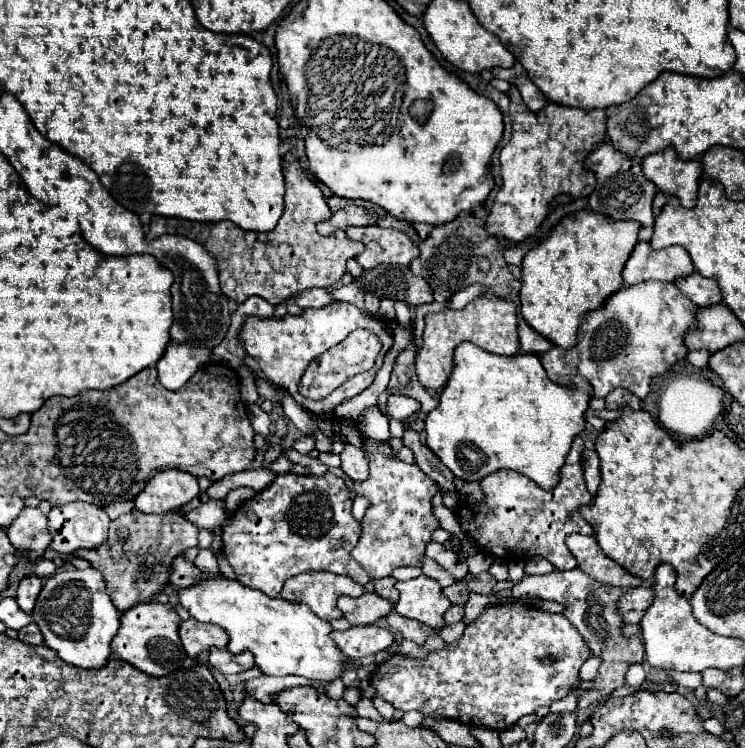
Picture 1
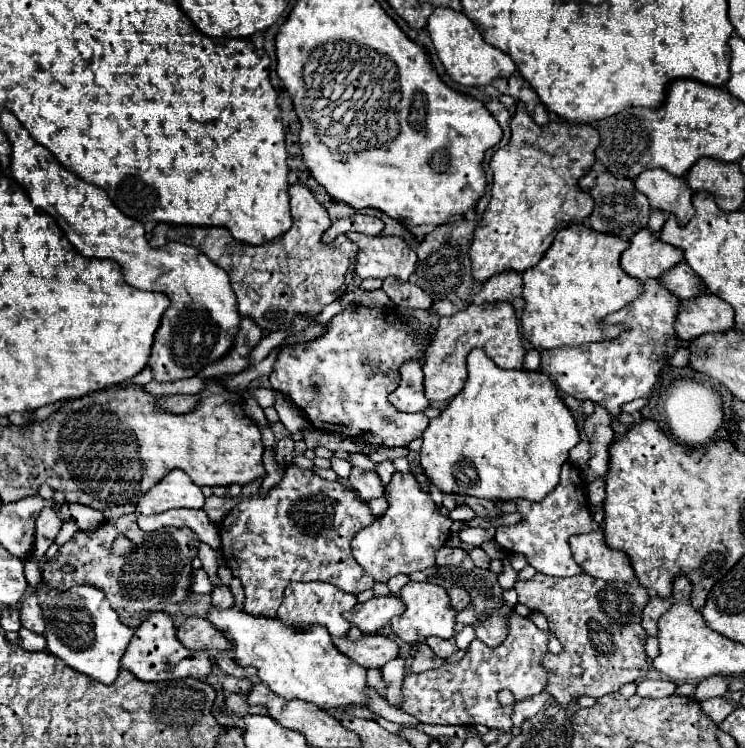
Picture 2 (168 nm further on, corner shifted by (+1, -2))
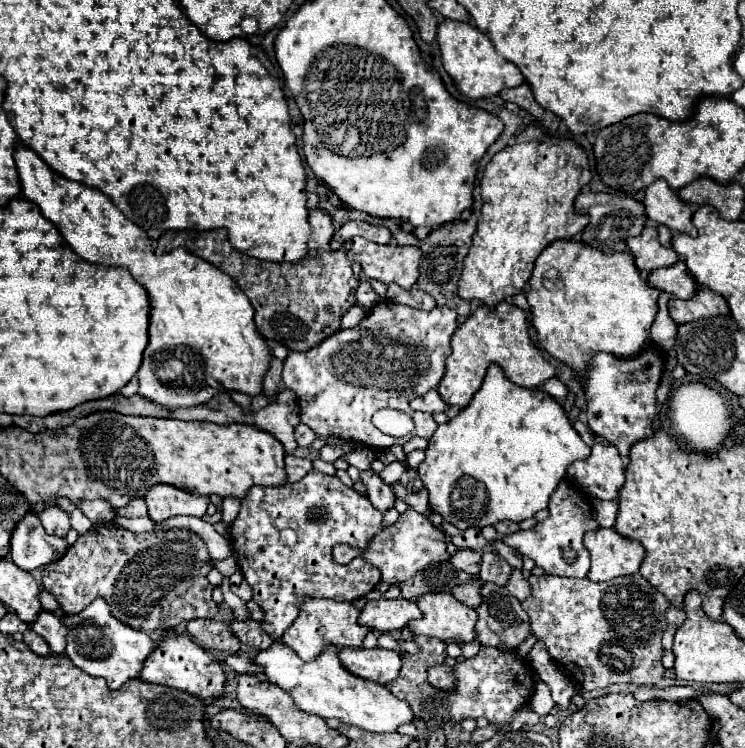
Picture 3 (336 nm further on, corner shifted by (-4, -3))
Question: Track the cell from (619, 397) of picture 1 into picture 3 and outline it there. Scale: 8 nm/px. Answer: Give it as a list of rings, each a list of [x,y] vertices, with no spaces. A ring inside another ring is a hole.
[[[596,436],[592,454],[586,460],[572,462],[568,476],[580,484],[586,494],[602,500],[616,500],[624,484],[624,460],[616,446],[604,436]]]

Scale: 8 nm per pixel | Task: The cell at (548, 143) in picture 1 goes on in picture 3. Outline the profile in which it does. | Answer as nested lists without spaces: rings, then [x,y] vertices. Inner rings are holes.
[[[528,124],[516,138],[514,146],[504,148],[494,154],[490,164],[484,170],[482,178],[482,218],[478,222],[478,230],[472,238],[472,246],[468,256],[464,258],[464,272],[460,276],[458,294],[464,300],[482,300],[488,308],[494,308],[506,296],[518,294],[524,284],[530,280],[534,262],[540,252],[558,238],[574,238],[580,234],[588,216],[578,214],[574,210],[574,198],[578,192],[592,180],[586,150],[574,140],[560,140],[556,136],[546,134],[540,126]]]

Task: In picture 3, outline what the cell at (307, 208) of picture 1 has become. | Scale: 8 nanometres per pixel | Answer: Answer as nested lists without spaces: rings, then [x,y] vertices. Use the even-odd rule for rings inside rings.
[[[310,210],[310,240],[308,240],[308,254],[298,260],[298,262],[264,262],[258,260],[254,256],[248,256],[244,252],[238,252],[236,248],[230,246],[228,242],[228,232],[224,228],[218,230],[168,230],[158,238],[158,246],[156,246],[156,254],[164,254],[170,252],[172,248],[186,248],[188,252],[208,260],[210,264],[214,264],[216,268],[228,272],[232,276],[232,280],[240,286],[240,290],[248,296],[252,308],[254,308],[254,324],[258,328],[258,332],[276,344],[284,344],[288,350],[308,350],[314,344],[318,344],[320,340],[328,338],[330,334],[334,334],[340,328],[340,318],[342,314],[354,306],[354,288],[352,288],[352,262],[348,260],[348,242],[340,248],[340,250],[330,250],[328,242],[334,234],[334,224],[332,224],[332,216],[324,214],[326,210],[318,212],[318,210]]]

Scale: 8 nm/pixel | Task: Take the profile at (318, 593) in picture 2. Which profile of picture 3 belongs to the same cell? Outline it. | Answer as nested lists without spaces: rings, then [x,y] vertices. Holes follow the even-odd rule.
[[[306,596],[304,602],[300,604],[298,618],[290,624],[290,628],[284,632],[282,642],[288,644],[302,660],[312,660],[316,658],[324,646],[334,644],[334,646],[352,646],[358,648],[362,646],[362,640],[368,632],[368,628],[358,624],[358,608],[352,602],[336,602],[330,598],[314,598]]]

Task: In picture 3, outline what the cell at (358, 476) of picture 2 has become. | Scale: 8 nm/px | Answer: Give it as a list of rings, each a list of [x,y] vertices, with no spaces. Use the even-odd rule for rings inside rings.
[[[364,470],[360,472],[360,482],[366,486],[366,496],[368,500],[380,510],[388,510],[394,506],[394,494],[392,494],[392,488],[388,484],[382,482],[380,474],[374,472],[374,470]]]

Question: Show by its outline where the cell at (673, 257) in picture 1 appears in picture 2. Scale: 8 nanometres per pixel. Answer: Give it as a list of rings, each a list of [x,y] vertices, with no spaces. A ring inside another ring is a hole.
[[[641,229],[631,237],[631,245],[623,251],[621,267],[635,279],[659,279],[669,267],[683,259],[683,251],[663,243],[649,229]]]

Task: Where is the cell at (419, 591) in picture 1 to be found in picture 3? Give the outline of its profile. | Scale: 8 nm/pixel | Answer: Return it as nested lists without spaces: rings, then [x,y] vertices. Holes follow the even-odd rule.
[[[434,592],[434,594],[422,594],[416,600],[416,606],[424,614],[420,620],[410,620],[408,622],[408,632],[418,634],[418,636],[434,636],[440,640],[456,640],[460,638],[462,642],[472,642],[476,638],[474,634],[474,624],[478,620],[476,612],[468,606],[464,606],[460,600],[456,600],[450,592]]]

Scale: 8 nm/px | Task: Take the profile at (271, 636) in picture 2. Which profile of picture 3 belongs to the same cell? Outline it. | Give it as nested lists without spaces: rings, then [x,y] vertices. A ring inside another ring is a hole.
[[[276,640],[270,648],[260,650],[254,656],[254,664],[264,670],[266,678],[272,684],[290,692],[294,704],[308,714],[338,718],[344,724],[372,732],[394,732],[400,724],[412,722],[414,718],[412,710],[408,710],[408,704],[404,700],[398,700],[386,686],[376,684],[374,680],[362,680],[360,676],[348,672],[338,658],[338,648],[332,644],[328,644],[314,660],[304,662],[300,660],[300,656],[296,656],[296,652],[292,652],[292,648]]]

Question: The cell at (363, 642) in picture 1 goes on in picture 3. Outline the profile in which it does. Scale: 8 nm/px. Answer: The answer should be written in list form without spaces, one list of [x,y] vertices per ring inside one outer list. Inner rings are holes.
[[[340,648],[340,662],[356,676],[380,684],[392,682],[400,672],[400,654],[386,648]]]

